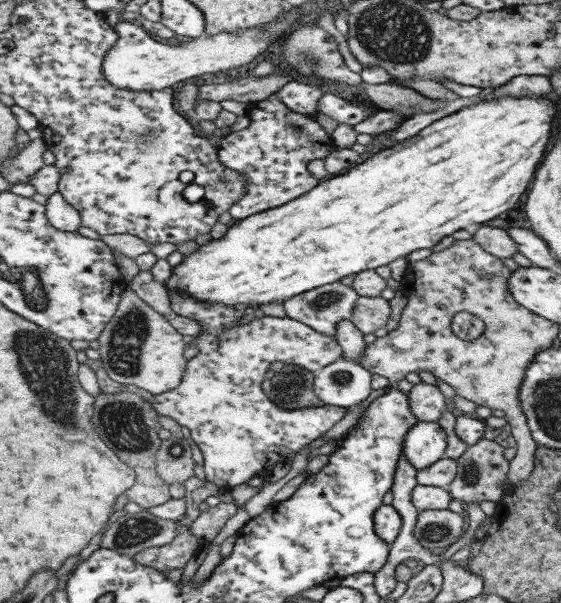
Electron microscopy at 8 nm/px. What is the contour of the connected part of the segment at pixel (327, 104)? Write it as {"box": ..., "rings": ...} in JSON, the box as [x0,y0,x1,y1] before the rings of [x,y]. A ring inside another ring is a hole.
{"box":[317,94,373,126],"rings":[[[323,94],[319,100],[317,113],[331,116],[341,124],[355,126],[355,124],[371,117],[373,110],[365,104],[355,104],[347,100],[335,98],[333,94]]]}

